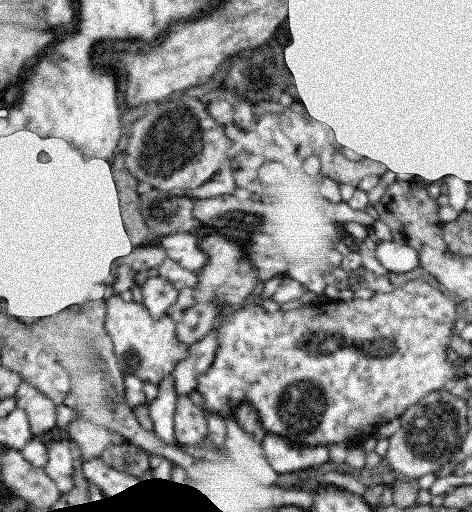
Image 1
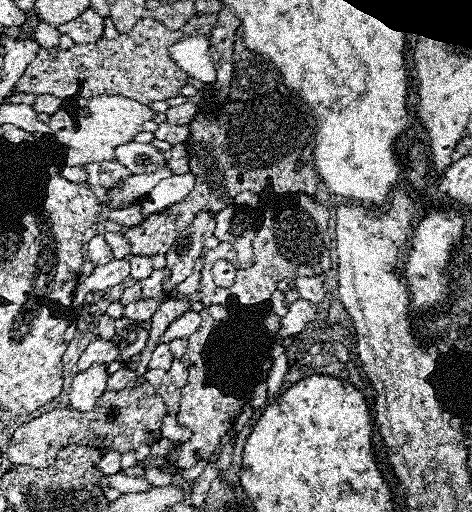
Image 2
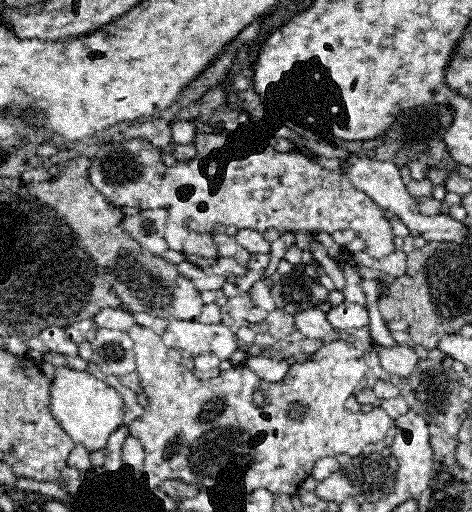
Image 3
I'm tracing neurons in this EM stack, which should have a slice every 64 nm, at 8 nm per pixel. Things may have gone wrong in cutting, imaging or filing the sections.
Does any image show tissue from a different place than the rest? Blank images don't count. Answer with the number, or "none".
none

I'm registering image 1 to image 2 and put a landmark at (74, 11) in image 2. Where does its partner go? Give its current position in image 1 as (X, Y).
(40, 400)

